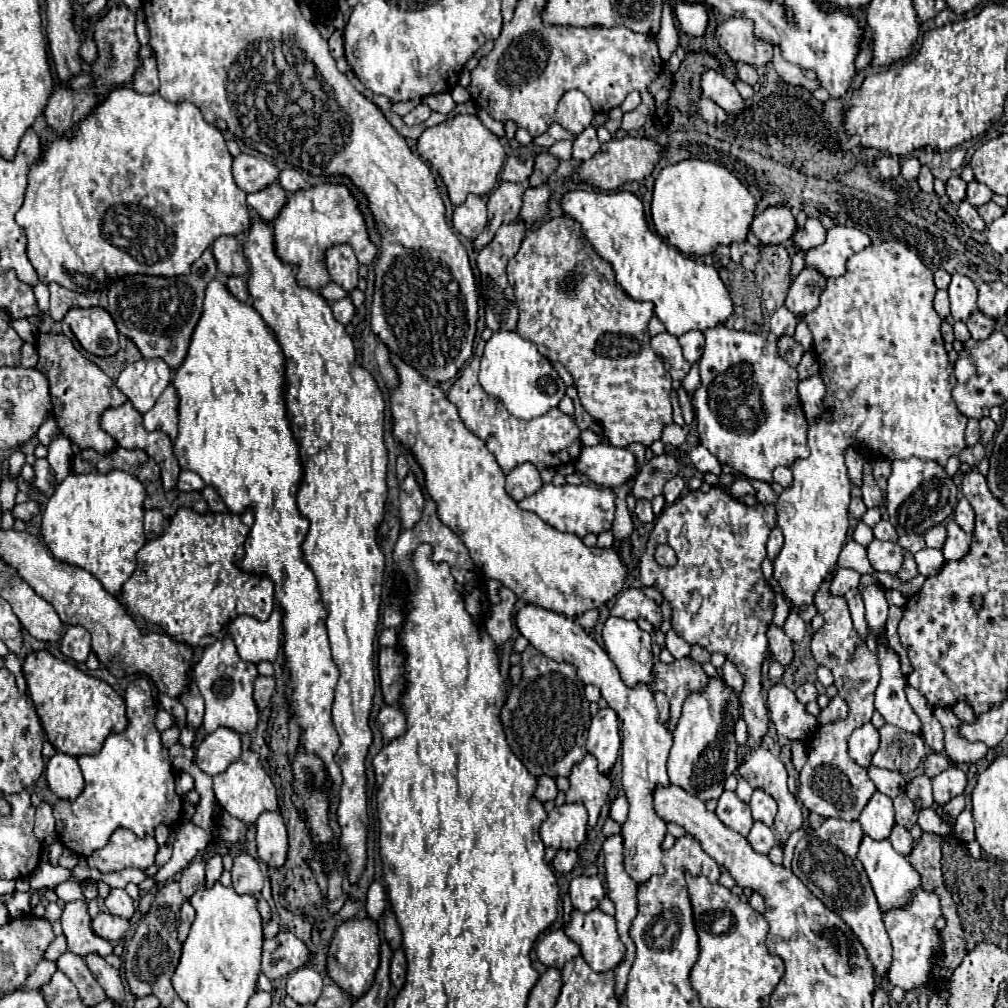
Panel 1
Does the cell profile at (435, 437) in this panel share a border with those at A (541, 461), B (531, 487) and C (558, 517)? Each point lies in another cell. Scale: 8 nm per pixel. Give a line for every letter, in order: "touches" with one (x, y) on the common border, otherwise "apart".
A: touches (474, 434)
B: touches (506, 490)
C: touches (548, 523)

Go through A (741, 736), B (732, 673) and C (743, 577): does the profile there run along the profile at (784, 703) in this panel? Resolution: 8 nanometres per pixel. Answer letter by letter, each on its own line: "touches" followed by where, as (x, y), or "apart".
A: apart
B: apart
C: touches (767, 710)

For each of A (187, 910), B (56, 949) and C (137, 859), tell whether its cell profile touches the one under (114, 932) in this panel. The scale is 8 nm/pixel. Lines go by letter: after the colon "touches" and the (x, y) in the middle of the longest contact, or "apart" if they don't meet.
A: apart
B: apart
C: apart

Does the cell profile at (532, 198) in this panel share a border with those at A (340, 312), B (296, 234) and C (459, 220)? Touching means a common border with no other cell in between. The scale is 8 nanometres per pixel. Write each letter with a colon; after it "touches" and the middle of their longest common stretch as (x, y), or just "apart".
A: apart
B: apart
C: apart

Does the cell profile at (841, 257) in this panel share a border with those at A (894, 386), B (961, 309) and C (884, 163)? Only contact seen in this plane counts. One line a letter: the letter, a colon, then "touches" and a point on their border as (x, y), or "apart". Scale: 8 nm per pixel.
A: touches (846, 262)
B: apart
C: apart

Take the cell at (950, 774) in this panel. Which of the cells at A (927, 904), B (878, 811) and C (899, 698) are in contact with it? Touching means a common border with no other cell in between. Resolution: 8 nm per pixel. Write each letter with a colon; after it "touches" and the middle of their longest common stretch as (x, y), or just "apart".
A: apart
B: apart
C: apart

